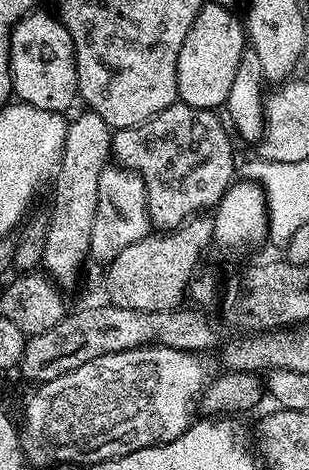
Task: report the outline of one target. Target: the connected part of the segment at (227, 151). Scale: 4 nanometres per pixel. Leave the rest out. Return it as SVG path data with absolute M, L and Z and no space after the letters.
M176 101L145 124L119 129L112 134L112 158L122 168L138 174L145 183L147 216L151 218L151 224L156 230L175 229L189 218L213 209L234 182L233 145L223 127L222 118L219 119L217 116L219 115L214 110L193 108Z

